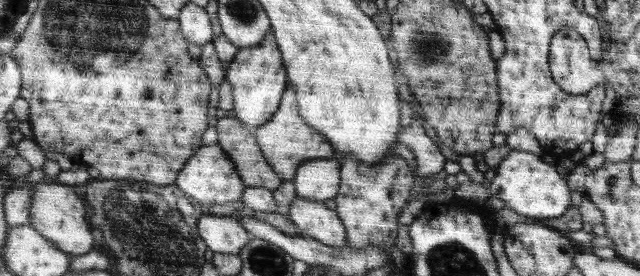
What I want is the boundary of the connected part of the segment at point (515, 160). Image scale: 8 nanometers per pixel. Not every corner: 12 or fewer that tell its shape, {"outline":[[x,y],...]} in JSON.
{"outline":[[513,151],[490,196],[523,217],[559,218],[567,182],[539,154]]}

